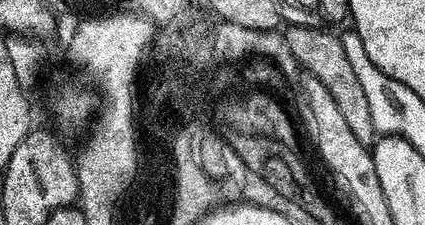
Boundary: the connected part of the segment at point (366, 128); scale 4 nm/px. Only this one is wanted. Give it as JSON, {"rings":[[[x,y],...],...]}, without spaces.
{"rings":[[[289,27],[286,32],[286,43],[303,71],[309,72],[326,90],[330,90],[330,98],[338,102],[338,110],[342,110],[342,118],[346,118],[346,126],[354,130],[354,138],[362,142],[362,146],[371,149],[378,139],[373,115],[370,114],[370,105],[362,84],[354,74],[353,64],[346,58],[346,50],[339,35],[331,36],[320,28]]]}

